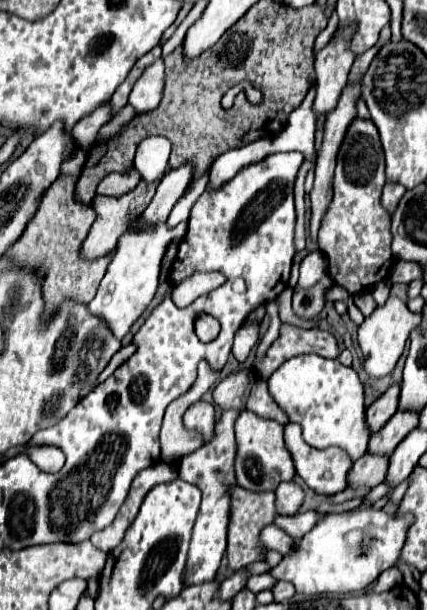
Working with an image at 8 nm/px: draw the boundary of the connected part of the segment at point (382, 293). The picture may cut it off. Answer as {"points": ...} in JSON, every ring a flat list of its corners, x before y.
{"points":[[379,282,379,284,371,290,371,294,373,294,373,298,375,298,375,302,377,302,379,306,385,304,387,298,389,298,389,284,387,284,387,282]]}

